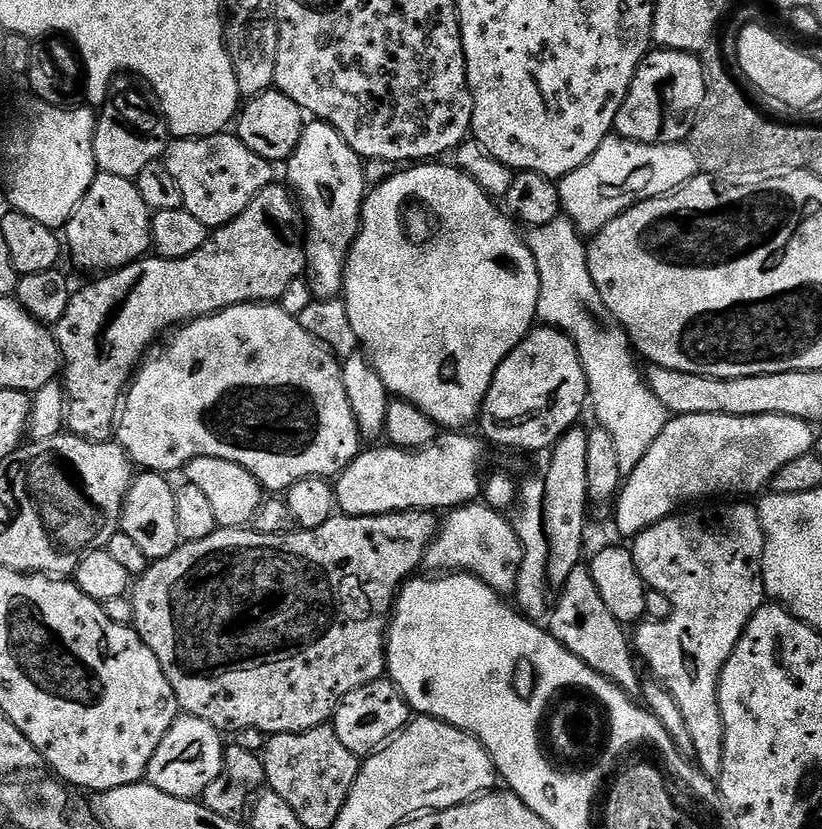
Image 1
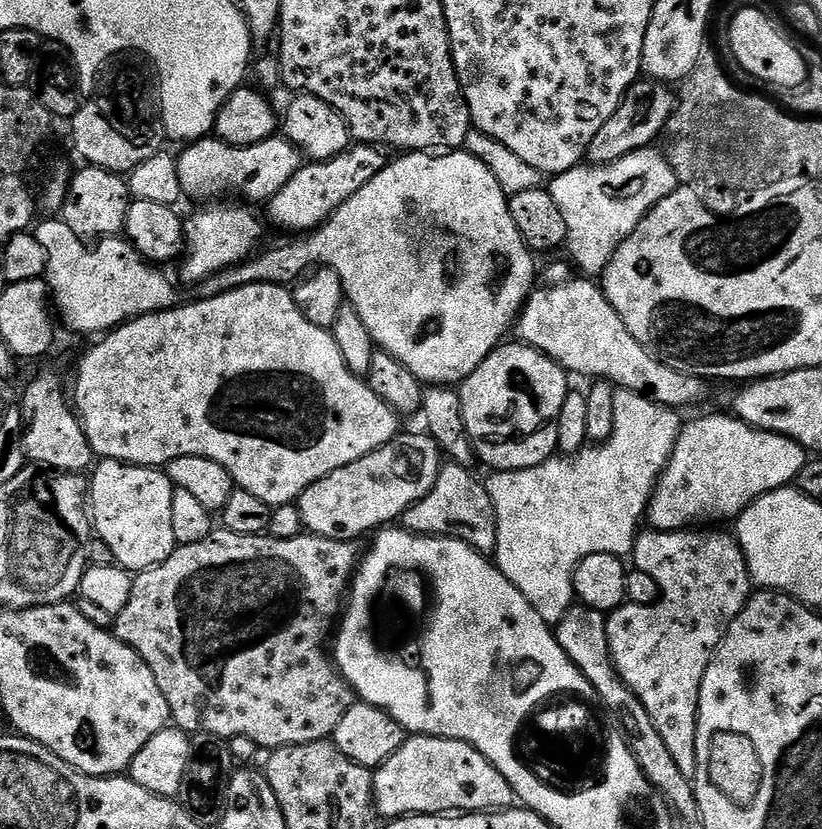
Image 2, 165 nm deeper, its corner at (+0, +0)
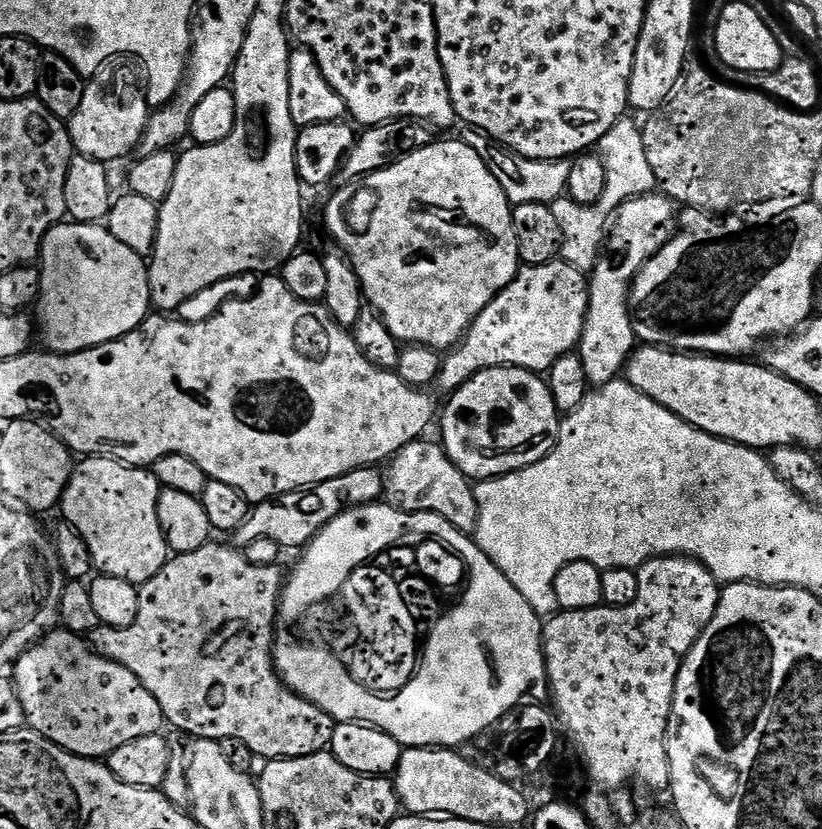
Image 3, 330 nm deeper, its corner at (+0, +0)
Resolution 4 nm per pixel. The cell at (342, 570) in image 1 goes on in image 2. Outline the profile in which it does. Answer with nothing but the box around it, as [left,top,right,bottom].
[114,530,358,750]

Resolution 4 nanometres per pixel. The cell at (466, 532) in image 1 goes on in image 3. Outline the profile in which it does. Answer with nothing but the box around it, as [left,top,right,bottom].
[383,439,480,533]

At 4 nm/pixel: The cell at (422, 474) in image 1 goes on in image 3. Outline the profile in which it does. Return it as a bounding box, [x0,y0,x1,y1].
[234,466,384,550]

